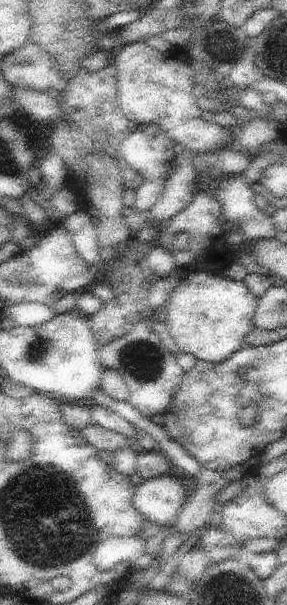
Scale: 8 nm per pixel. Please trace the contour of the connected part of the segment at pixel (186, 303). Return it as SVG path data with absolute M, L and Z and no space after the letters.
M189 270L167 300L160 316L165 320L166 335L172 336L180 351L199 360L223 363L245 346L246 336L255 327L258 301L244 281L208 271Z

